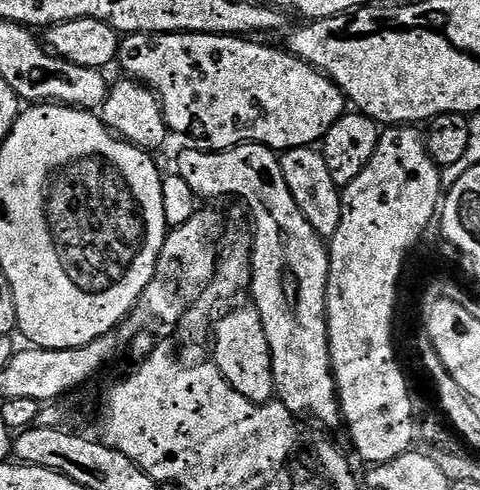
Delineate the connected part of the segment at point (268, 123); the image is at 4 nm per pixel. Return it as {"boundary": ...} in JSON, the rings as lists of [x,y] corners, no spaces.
{"boundary":[[[131,33],[121,37],[121,45],[117,49],[116,64],[121,65],[122,74],[148,86],[156,94],[161,102],[165,124],[174,134],[175,132],[186,133],[187,136],[194,137],[197,140],[194,142],[204,143],[210,150],[234,149],[242,143],[265,145],[268,149],[274,151],[298,149],[304,145],[316,146],[318,142],[325,138],[327,131],[331,131],[331,127],[336,121],[345,116],[347,112],[345,93],[326,73],[321,73],[314,65],[308,65],[303,58],[296,57],[295,54],[289,52],[288,48],[276,49],[275,46],[264,45],[261,41],[264,40],[250,39],[245,35],[226,35],[223,33]]]}

